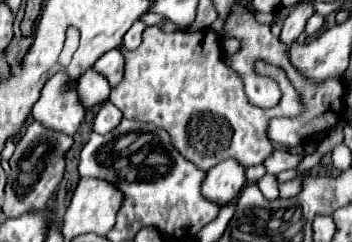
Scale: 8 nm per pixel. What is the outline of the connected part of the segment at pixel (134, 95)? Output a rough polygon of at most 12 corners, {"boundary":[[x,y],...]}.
{"boundary":[[146,28],[110,102],[164,128],[200,170],[272,156],[266,124],[306,108],[250,104],[212,28]]}

